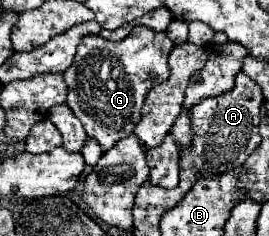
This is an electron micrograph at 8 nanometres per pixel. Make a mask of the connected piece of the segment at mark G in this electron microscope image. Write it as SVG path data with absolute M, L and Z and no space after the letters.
M135 26L131 34L119 42L107 42L101 36L83 38L71 68L63 74L69 88L65 104L81 120L87 136L97 140L101 152L107 152L115 142L133 134L151 86L169 78L167 58L171 50L173 42L167 34L147 26Z

